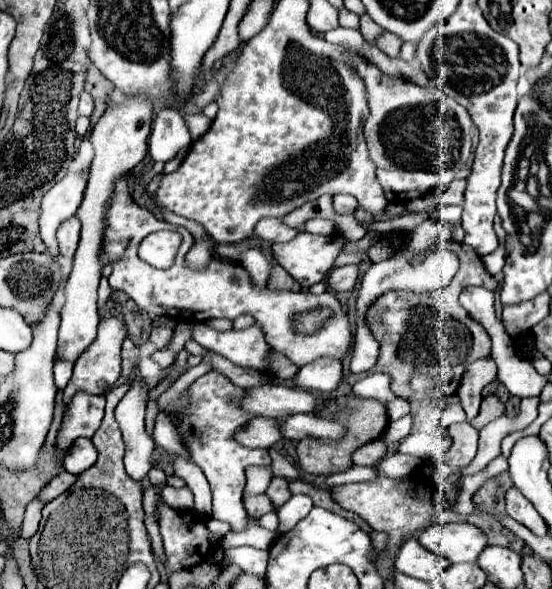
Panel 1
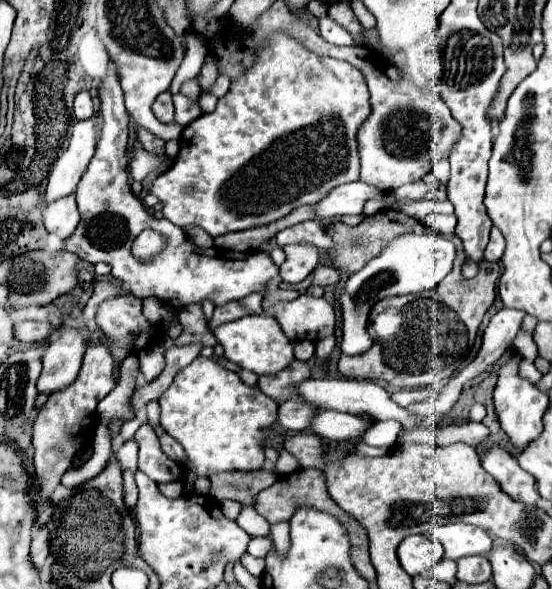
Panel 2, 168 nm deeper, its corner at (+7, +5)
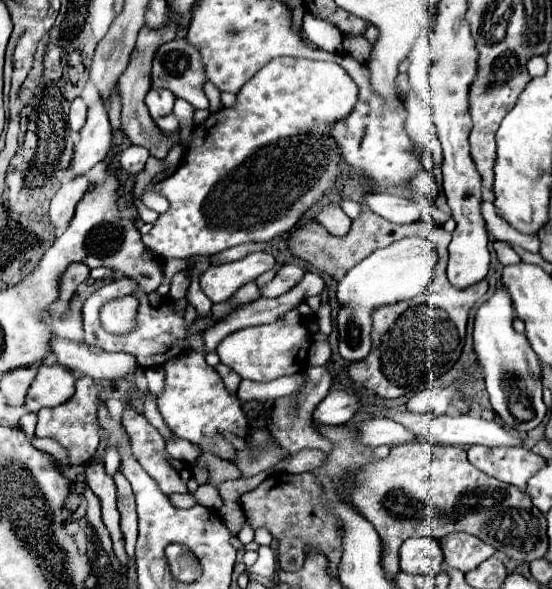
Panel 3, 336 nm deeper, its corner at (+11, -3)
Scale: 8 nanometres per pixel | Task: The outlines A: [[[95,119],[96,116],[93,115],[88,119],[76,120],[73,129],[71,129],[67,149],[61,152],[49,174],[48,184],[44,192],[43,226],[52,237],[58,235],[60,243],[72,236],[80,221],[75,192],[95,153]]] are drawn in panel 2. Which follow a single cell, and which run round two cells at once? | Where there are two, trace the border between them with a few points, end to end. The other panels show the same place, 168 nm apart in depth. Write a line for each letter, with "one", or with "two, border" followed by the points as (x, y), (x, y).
A: two, border (74, 194), (61, 196), (44, 209)

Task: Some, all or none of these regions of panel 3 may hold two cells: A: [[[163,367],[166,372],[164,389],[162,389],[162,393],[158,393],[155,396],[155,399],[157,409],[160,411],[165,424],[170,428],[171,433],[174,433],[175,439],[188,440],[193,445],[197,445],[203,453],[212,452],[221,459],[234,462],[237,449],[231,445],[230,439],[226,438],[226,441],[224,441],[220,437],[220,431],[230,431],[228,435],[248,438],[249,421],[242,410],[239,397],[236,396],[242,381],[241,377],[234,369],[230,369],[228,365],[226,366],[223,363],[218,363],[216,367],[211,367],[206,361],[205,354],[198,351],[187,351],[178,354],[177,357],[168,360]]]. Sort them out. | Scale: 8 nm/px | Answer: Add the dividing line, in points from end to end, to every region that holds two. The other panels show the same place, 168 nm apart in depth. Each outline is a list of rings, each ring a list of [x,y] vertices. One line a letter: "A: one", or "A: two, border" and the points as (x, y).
A: two, border (214, 367), (225, 388), (235, 396)

